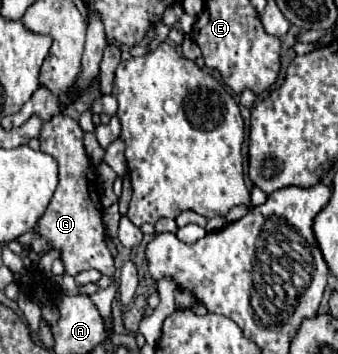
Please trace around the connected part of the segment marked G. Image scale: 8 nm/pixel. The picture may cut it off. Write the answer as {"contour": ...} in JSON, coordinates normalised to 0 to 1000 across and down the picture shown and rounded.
{"contour":[[[163,325],[139,342],[115,381],[121,427],[145,432],[175,466],[175,523],[163,551],[109,630],[115,664],[145,681],[151,703],[180,709],[180,737],[192,749],[192,777],[234,777],[257,760],[287,760],[305,777],[334,782],[334,720],[311,692],[311,641],[299,624],[299,528],[281,477],[246,415],[246,370],[222,336],[192,325]]]}

